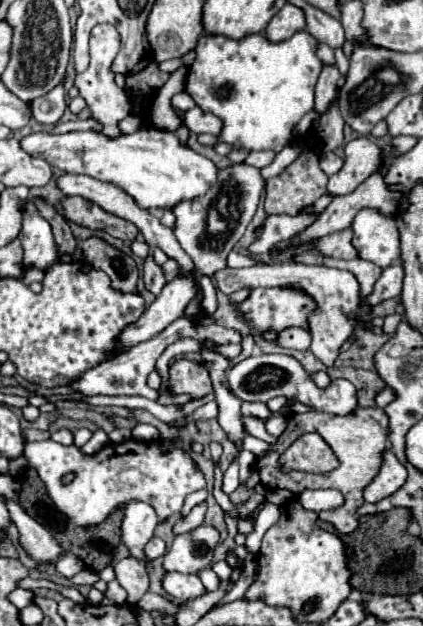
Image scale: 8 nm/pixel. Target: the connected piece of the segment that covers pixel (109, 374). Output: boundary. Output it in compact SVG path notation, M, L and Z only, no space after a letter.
M186 317L172 321L162 333L158 333L150 341L144 341L144 343L136 345L134 349L130 349L130 351L126 351L114 359L102 361L94 369L82 373L76 381L70 383L70 387L82 395L88 395L88 397L92 397L92 395L142 395L142 397L148 397L154 401L158 397L158 391L154 391L146 385L146 377L156 367L156 359L162 355L162 351L180 337L192 337L194 339L194 325L190 325L190 321L186 321Z

